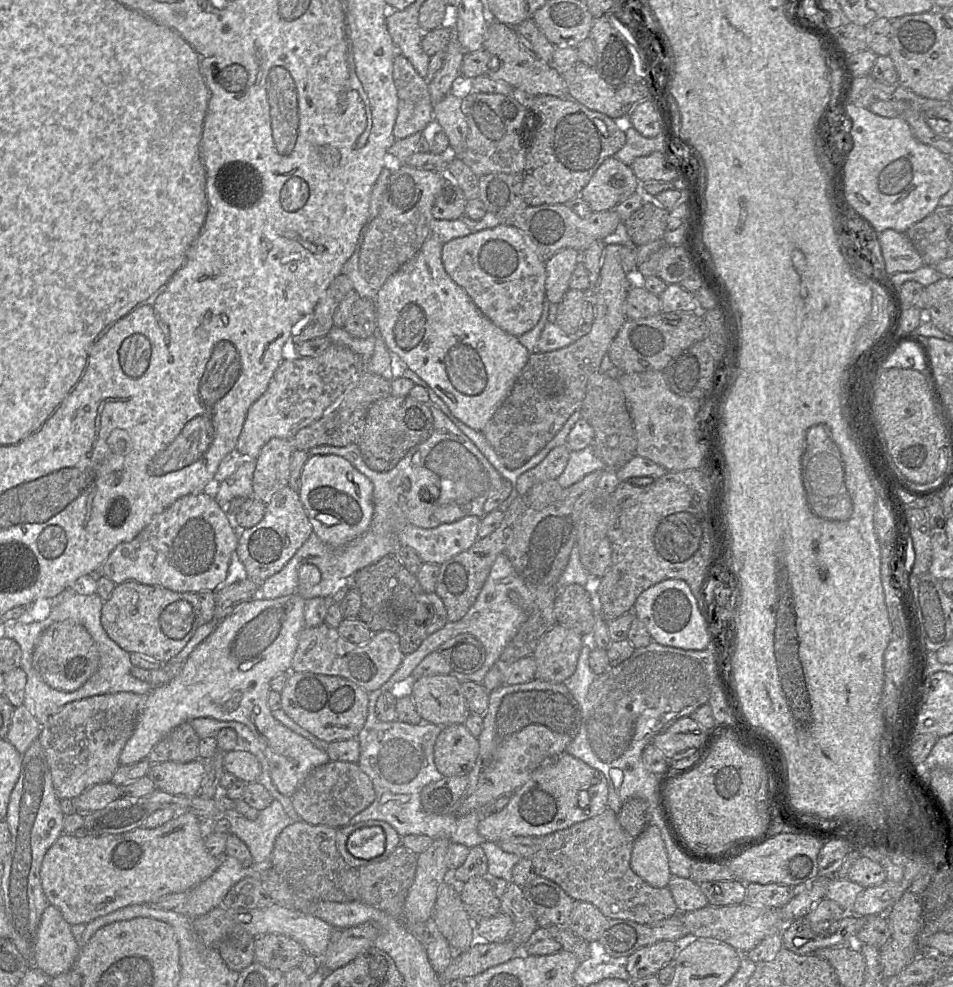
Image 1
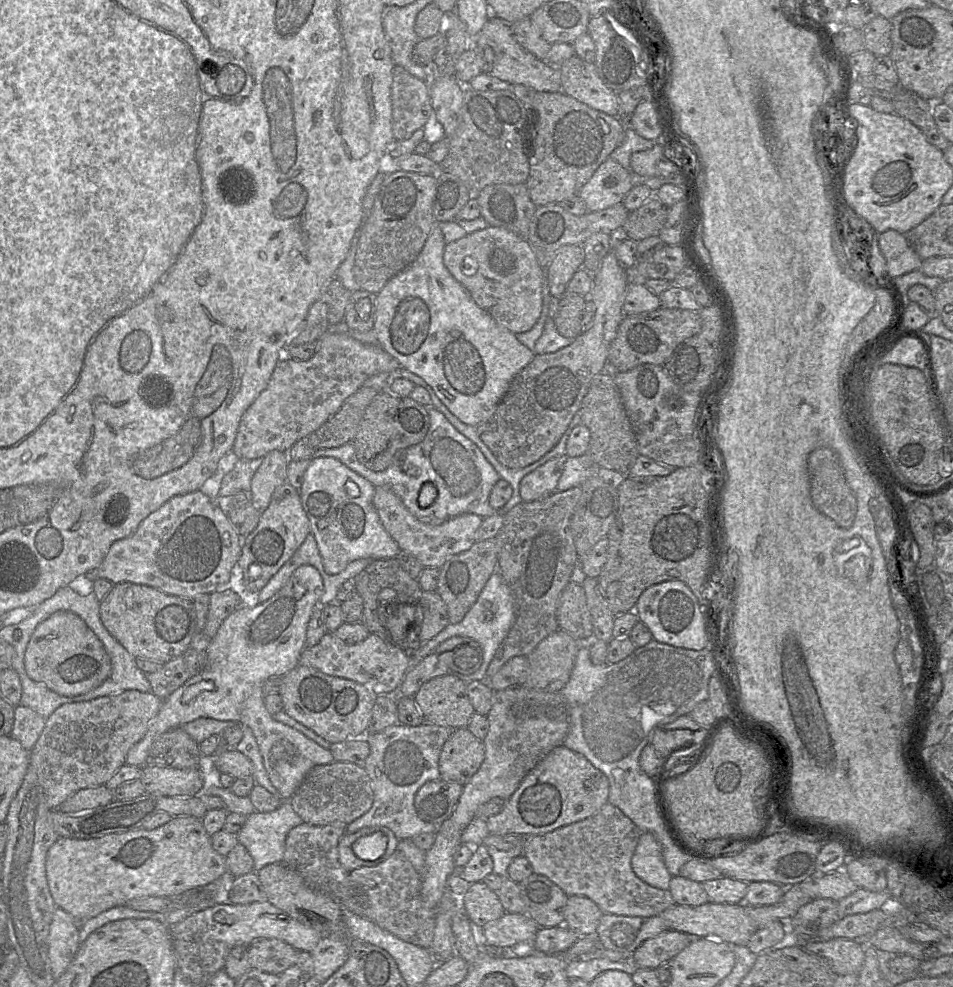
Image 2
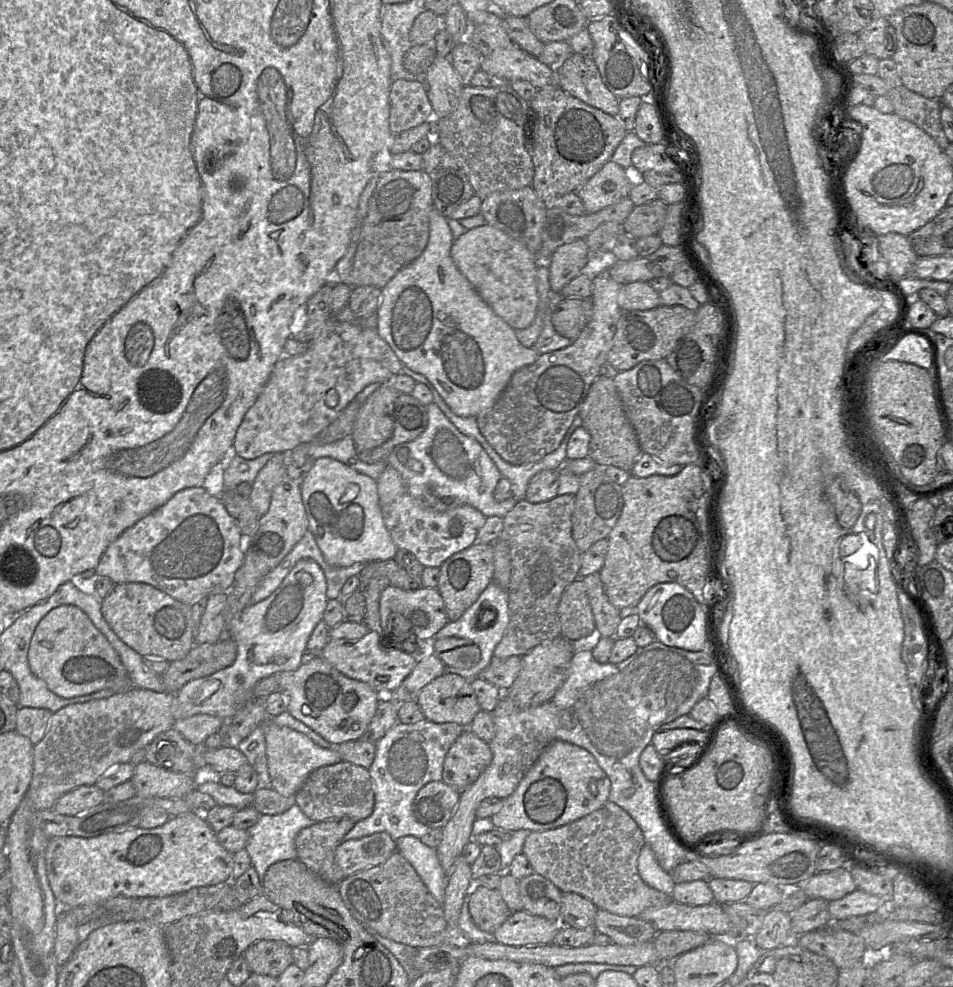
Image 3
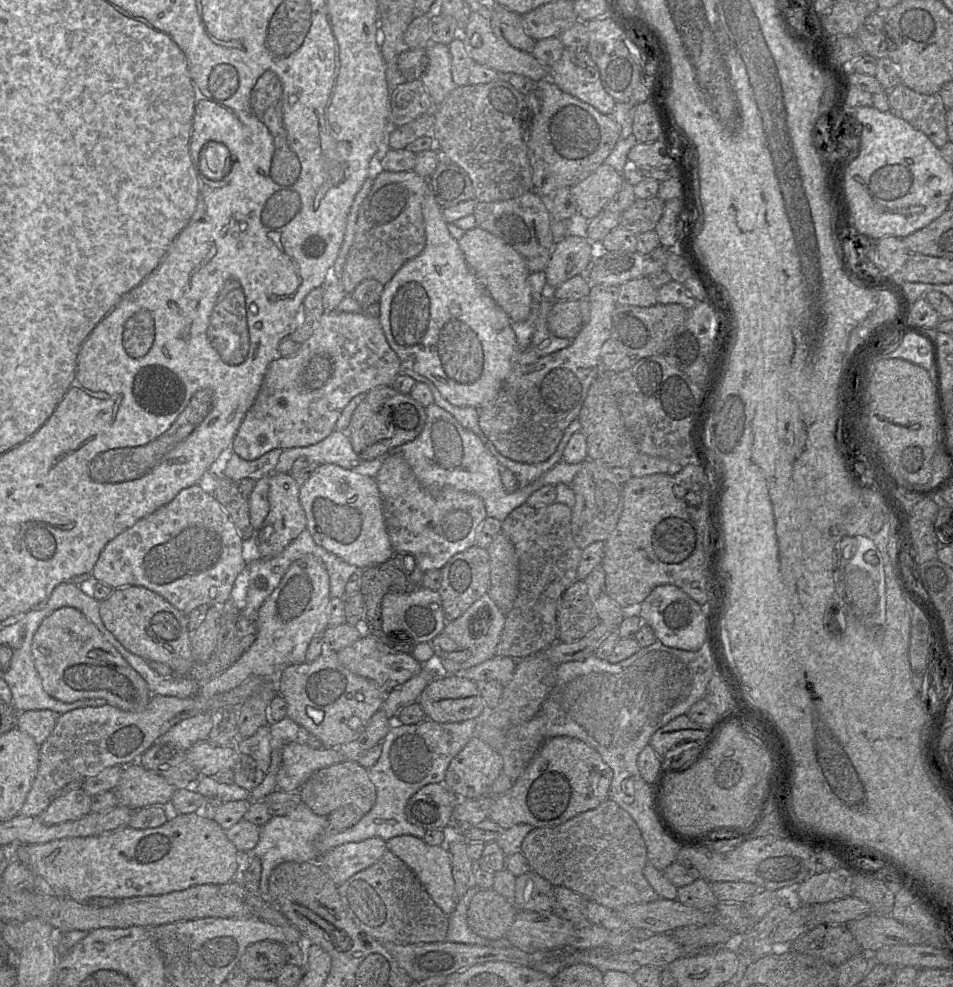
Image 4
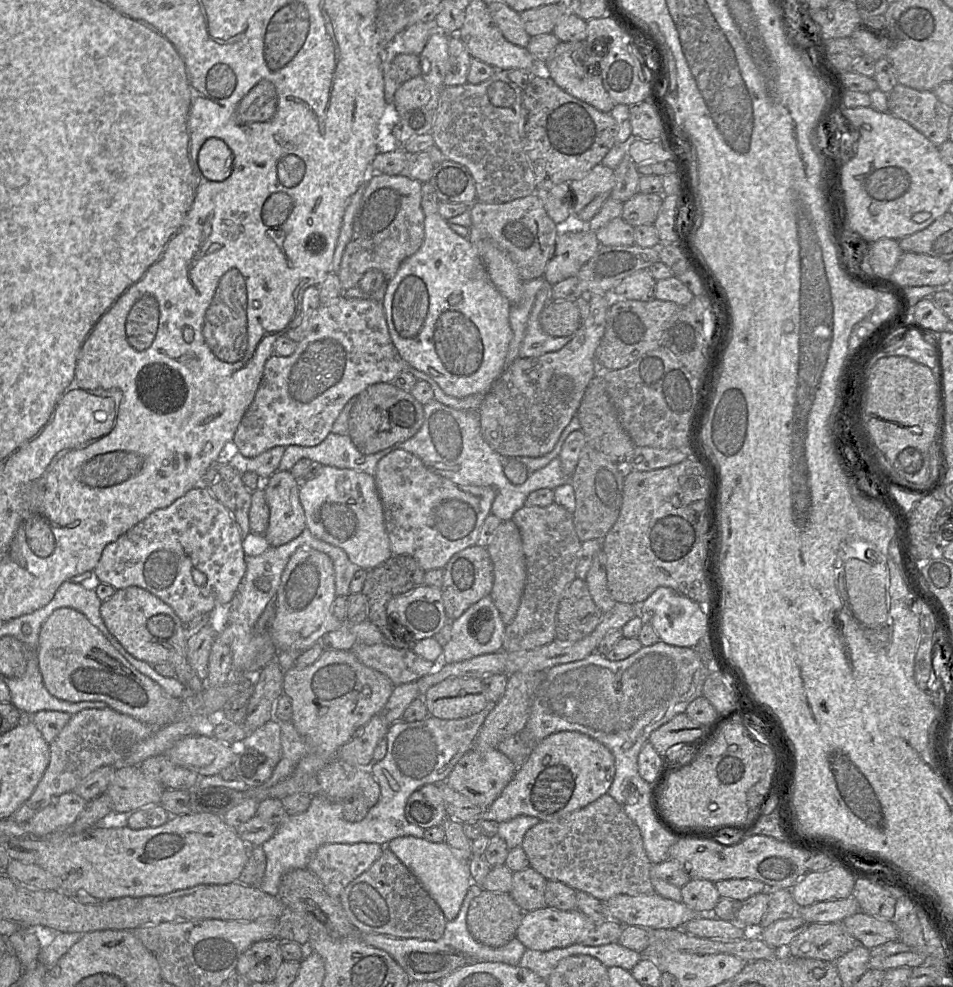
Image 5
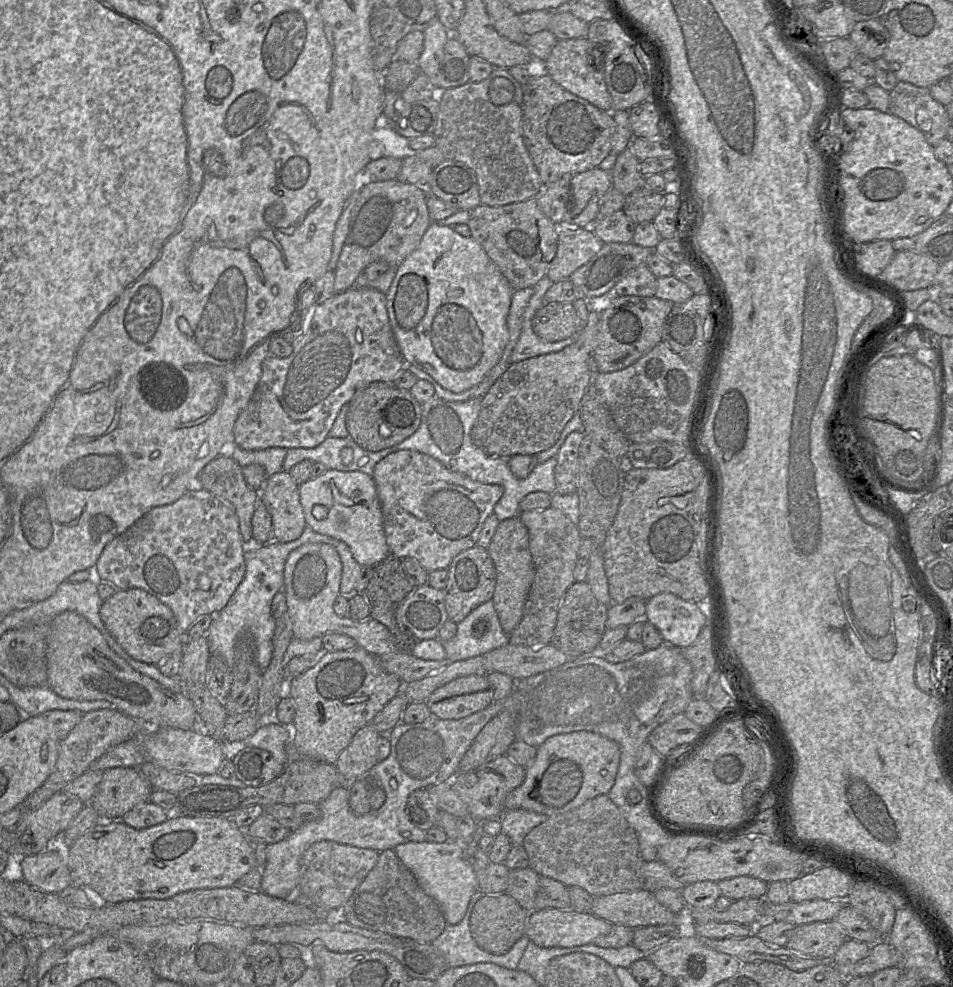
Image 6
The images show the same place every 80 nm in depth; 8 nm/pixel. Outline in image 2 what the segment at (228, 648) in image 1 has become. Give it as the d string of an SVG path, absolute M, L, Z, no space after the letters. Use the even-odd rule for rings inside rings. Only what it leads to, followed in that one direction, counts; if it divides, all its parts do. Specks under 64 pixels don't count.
M301 565L286 584L268 600L264 602L247 600L231 612L216 634L205 643L203 668L163 700L157 716L150 721L147 733L141 741L131 747L125 763L137 767L147 765L149 750L157 738L196 719L233 721L253 731L271 784L277 789L283 801L291 799L312 768L332 763L334 758L329 749L319 746L299 731L273 718L265 707L263 685L271 676L285 675L299 665L300 656L306 647L308 622L314 608L320 604L323 590L324 583L320 572L312 565Z

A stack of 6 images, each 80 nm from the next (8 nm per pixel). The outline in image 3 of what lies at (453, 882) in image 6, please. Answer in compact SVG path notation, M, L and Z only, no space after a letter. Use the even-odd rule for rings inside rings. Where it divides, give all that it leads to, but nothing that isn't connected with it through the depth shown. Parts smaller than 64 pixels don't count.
M404 836L396 840L397 851L413 866L432 896L443 903L447 874L437 857L436 848L426 846L420 839Z

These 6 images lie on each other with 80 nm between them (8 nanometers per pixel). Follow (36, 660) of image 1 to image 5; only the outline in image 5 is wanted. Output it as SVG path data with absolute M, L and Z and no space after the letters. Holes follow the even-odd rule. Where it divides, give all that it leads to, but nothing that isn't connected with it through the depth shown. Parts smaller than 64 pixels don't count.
M58 608L43 623L37 657L44 684L58 699L105 702L113 710L152 727L176 721L181 699L169 695L133 667L84 614L73 608Z

